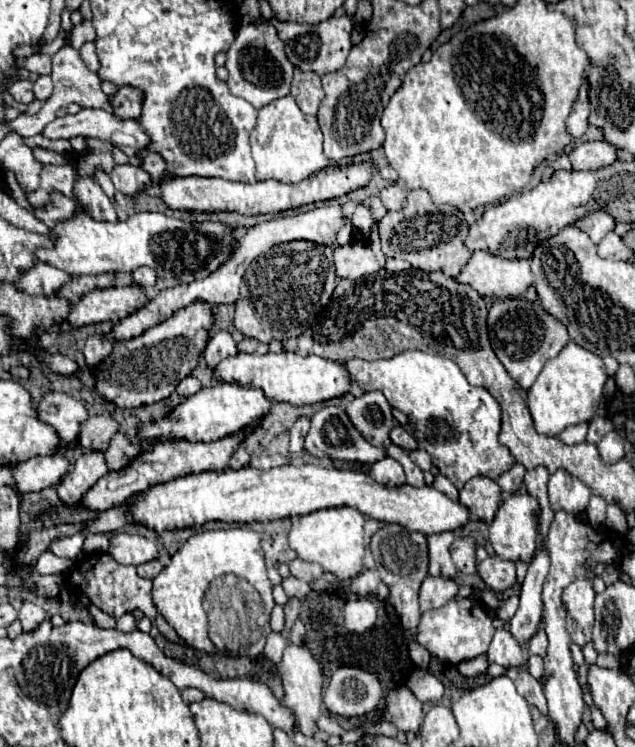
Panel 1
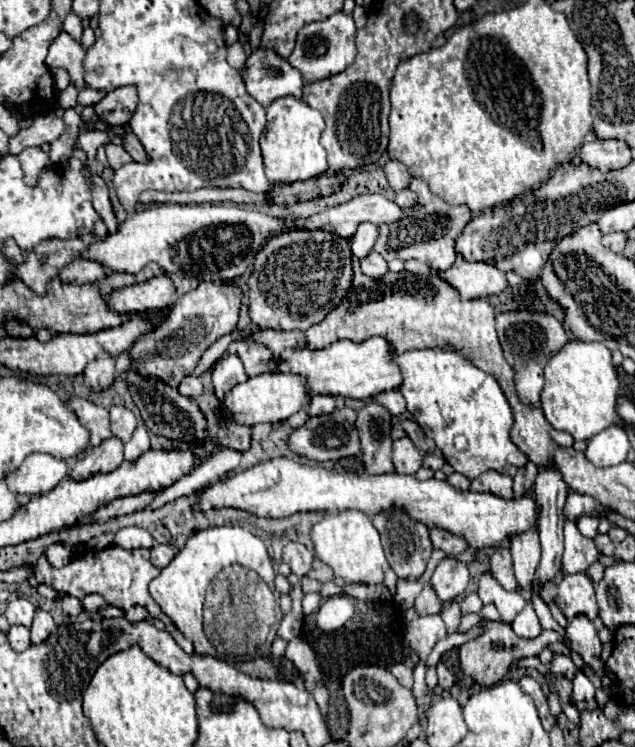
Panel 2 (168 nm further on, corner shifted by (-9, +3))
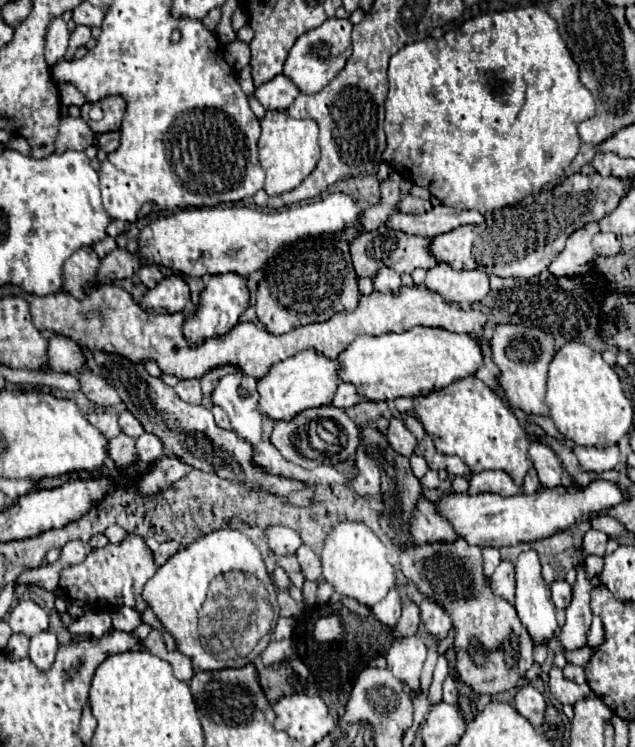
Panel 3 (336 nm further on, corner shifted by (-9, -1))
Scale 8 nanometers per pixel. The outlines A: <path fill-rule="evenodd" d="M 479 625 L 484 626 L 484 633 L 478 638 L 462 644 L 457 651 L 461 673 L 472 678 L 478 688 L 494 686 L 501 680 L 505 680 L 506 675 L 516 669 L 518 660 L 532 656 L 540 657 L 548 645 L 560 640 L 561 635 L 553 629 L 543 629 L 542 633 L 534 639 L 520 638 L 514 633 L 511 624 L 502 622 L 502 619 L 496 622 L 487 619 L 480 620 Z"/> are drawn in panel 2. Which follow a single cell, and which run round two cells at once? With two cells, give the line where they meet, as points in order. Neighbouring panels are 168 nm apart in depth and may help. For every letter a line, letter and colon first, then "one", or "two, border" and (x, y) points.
A: one

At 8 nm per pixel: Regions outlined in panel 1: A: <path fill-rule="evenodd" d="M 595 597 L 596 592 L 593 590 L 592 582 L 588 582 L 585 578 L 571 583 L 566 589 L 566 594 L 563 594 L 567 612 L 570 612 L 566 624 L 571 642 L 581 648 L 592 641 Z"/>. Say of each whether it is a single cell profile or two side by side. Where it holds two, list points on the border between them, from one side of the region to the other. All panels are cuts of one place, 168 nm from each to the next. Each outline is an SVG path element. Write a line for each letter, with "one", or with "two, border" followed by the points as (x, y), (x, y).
A: one

